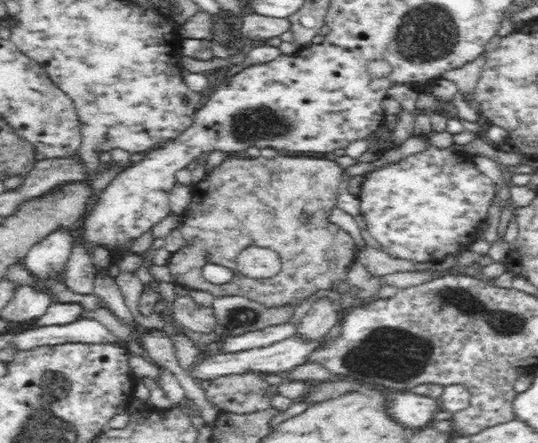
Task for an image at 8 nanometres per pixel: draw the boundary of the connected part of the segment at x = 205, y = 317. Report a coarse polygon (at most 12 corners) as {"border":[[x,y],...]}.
{"border":[[190,295],[171,304],[171,315],[185,330],[214,331],[213,307]]}

